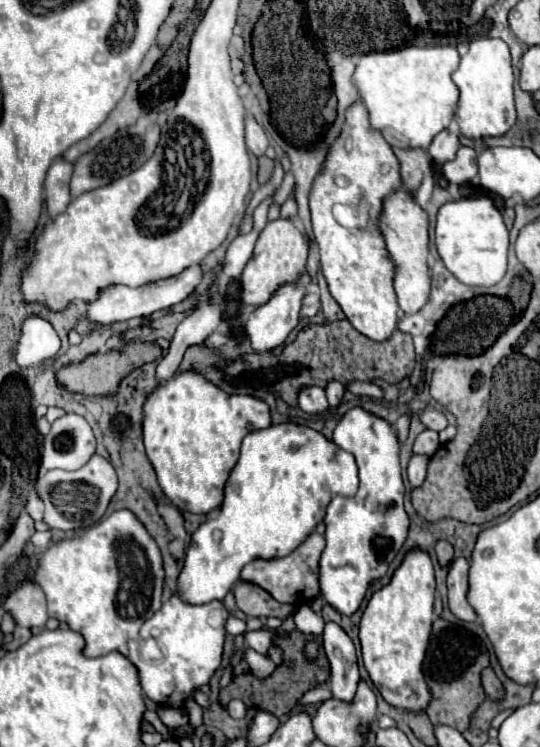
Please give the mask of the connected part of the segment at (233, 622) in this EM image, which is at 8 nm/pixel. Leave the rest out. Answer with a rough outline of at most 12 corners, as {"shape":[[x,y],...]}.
{"shape":[[234,615],[226,622],[227,634],[237,636],[246,631],[246,622]]}

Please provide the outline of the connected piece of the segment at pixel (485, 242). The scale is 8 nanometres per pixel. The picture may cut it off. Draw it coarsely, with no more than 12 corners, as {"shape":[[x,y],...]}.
{"shape":[[490,195],[444,203],[436,247],[462,283],[496,285],[508,229]]}

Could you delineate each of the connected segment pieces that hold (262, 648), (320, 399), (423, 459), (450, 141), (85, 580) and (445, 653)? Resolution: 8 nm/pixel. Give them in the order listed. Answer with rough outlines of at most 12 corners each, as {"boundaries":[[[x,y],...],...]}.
{"boundaries":[[[246,631],[244,641],[254,651],[266,655],[272,633]],[[302,387],[298,407],[306,413],[328,409],[322,387]],[[412,455],[408,481],[422,485],[428,469],[428,455]],[[444,129],[430,143],[428,153],[442,165],[456,157],[458,135]],[[132,511],[52,543],[34,583],[86,655],[126,653],[162,605]],[[432,623],[422,673],[434,725],[468,729],[488,651],[460,625]]]}

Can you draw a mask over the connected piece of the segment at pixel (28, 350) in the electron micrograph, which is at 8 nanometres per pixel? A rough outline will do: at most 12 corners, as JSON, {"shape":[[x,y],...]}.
{"shape":[[44,319],[24,321],[16,345],[22,367],[38,367],[60,349],[60,339]]}

